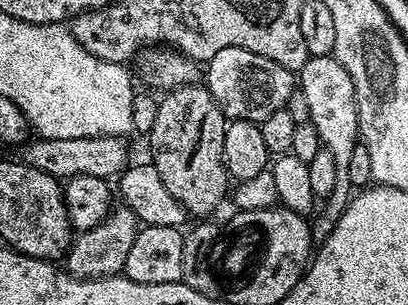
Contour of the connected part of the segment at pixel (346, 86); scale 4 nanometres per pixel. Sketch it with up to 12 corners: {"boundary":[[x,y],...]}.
{"boundary":[[334,55],[297,72],[309,121],[335,161],[335,183],[311,222],[325,243],[349,206],[359,145],[354,85]]}

